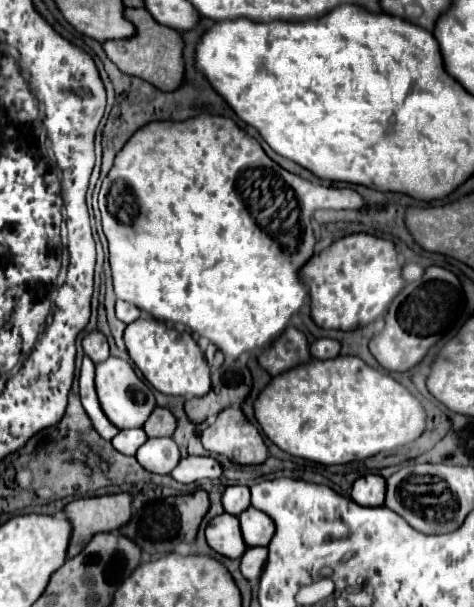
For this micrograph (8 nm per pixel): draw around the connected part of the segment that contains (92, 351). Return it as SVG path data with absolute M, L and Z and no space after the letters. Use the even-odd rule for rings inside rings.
M94 330L92 334L88 334L88 336L82 340L82 348L84 348L84 354L86 354L90 360L94 360L96 364L104 362L104 360L110 356L110 352L108 352L108 342L106 342L106 338L104 338L98 330Z

